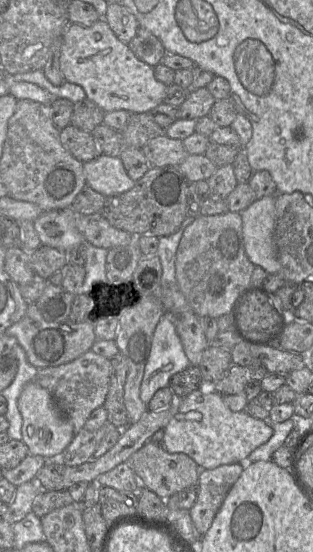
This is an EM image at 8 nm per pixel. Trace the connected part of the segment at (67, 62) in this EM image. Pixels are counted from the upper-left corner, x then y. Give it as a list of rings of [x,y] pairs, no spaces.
[[[105,19],[90,27],[69,24],[62,36],[60,71],[66,82],[80,86],[86,98],[103,112],[125,110],[131,114],[150,113],[163,103],[167,86],[154,76],[154,68],[140,59],[120,41]]]

